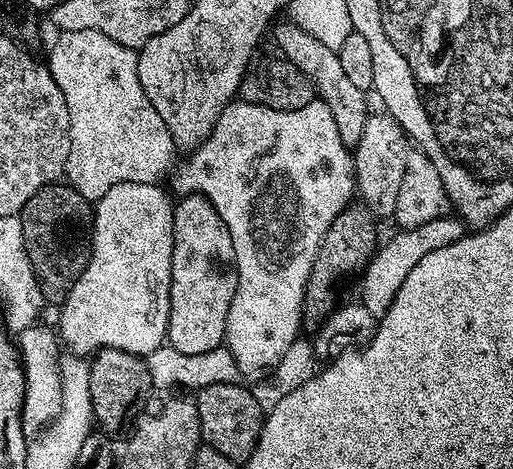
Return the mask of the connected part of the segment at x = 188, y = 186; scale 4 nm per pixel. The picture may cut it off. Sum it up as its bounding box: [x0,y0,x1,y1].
[174,100,356,380]

